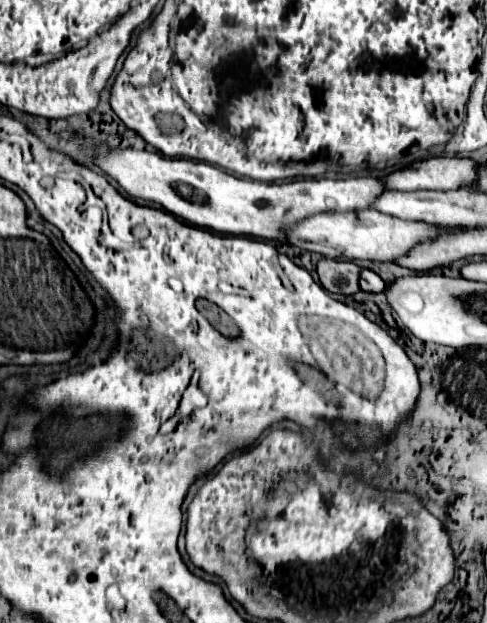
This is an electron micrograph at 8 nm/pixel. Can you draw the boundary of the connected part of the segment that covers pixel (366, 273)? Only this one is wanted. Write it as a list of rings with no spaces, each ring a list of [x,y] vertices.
[[[364,269],[360,275],[360,289],[368,293],[382,293],[386,289],[386,283],[370,269]]]

